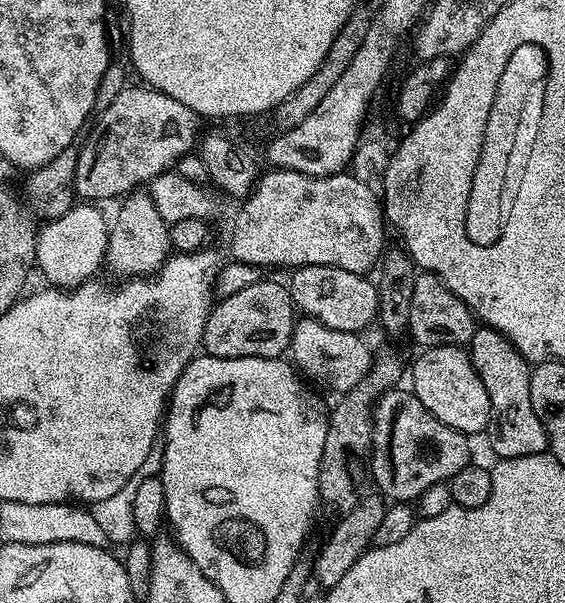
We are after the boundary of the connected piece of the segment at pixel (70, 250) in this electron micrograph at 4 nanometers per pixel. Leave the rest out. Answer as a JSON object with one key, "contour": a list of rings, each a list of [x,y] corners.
{"contour":[[[80,202],[66,211],[58,218],[45,221],[37,231],[36,236],[36,263],[37,269],[41,270],[47,282],[55,289],[72,289],[81,286],[82,283],[93,279],[98,268],[105,263],[108,253],[110,224],[103,214],[88,202]]]}

